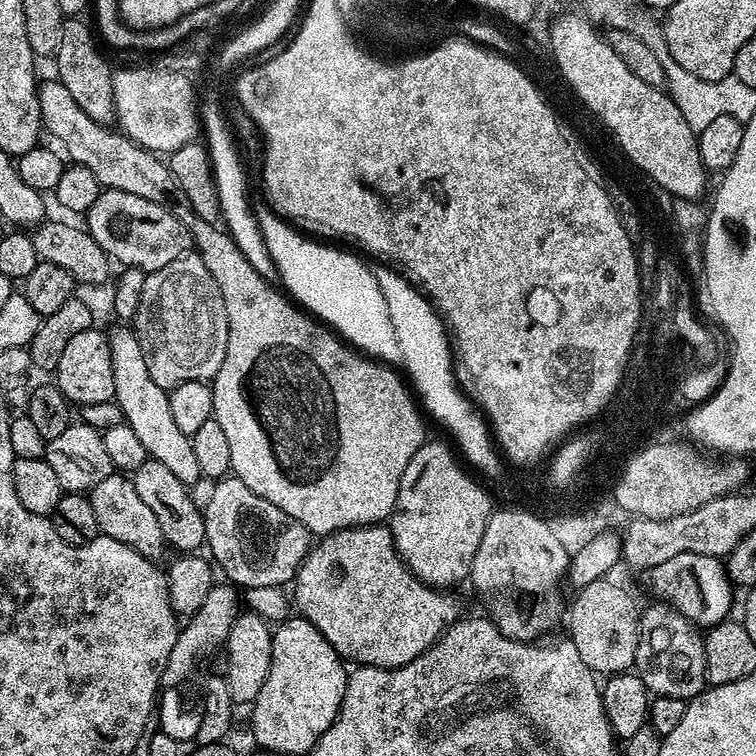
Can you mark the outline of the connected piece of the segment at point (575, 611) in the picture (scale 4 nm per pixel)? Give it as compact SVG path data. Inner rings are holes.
M612 578L590 582L590 586L579 589L575 595L572 605L566 608L566 636L574 642L574 646L578 646L582 662L586 662L586 666L597 674L629 671L635 665L638 654L641 605L636 605L635 598L622 585L615 584Z

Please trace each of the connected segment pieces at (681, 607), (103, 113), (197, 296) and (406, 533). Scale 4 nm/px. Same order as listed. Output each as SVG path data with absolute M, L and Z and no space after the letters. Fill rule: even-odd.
M678 554L646 572L653 597L667 602L697 626L711 626L729 619L734 585L728 579L726 568L715 556L706 554Z
M68 18L64 21L62 30L62 43L58 45L54 57L56 63L55 79L70 90L70 98L94 118L94 122L105 126L111 125L116 120L116 107L114 106L114 86L112 78L114 68L104 61L102 53L96 49L98 45L98 36L94 31L93 25L84 21L84 18Z
M185 254L168 268L147 273L134 331L140 337L146 370L158 386L171 390L184 382L216 379L228 345L226 302L200 255Z
M424 443L418 450L418 454L414 454L414 458L410 458L410 462L402 474L402 482L398 486L398 498L390 517L394 546L400 557L403 558L406 567L423 584L431 584L433 588L441 590L451 589L451 584L460 584L463 580L465 583L469 579L470 566L474 562L478 542L482 542L486 522L494 511L494 504L489 493L483 488L484 493L460 469L461 461L456 456L455 458L452 457L451 450L444 444Z

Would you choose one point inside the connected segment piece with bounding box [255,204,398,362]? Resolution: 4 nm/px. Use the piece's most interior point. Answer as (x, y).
(334, 286)

